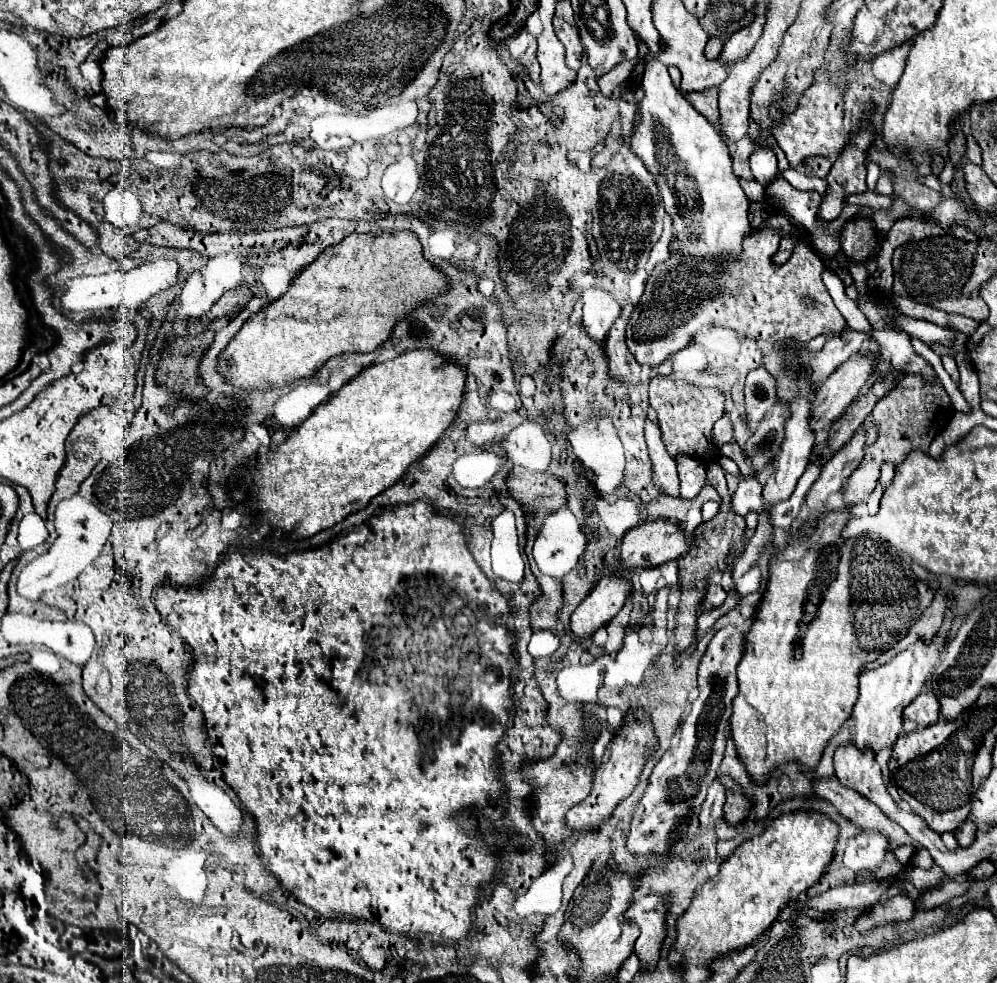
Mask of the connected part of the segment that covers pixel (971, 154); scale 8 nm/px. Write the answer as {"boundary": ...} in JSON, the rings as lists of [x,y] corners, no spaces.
{"boundary":[[[969,134],[967,136],[967,158],[973,162],[973,164],[981,164],[981,148],[977,144],[977,140]]]}

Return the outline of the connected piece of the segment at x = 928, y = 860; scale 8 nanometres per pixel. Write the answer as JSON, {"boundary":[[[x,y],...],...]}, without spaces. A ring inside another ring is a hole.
{"boundary":[[[919,848],[919,850],[915,852],[915,856],[913,856],[913,864],[919,866],[919,868],[931,868],[933,858],[931,858],[931,854],[929,854],[925,848]]]}

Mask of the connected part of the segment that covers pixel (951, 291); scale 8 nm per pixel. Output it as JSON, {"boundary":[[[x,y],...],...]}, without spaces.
{"boundary":[[[935,236],[917,242],[907,242],[895,248],[893,294],[913,298],[923,304],[943,298],[955,298],[965,286],[965,280],[969,278],[969,270],[973,268],[973,256],[975,256],[973,246],[953,236]]]}

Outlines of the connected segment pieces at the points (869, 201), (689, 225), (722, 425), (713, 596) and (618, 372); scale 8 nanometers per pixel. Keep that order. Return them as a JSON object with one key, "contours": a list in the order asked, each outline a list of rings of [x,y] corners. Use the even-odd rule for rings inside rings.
{"contours":[[[[867,190],[865,194],[851,194],[851,196],[845,196],[845,200],[848,204],[870,208],[889,208],[889,206],[891,206],[891,198],[889,198],[889,196],[883,196],[883,194],[871,192],[871,190]]],[[[651,60],[645,64],[643,72],[643,98],[639,98],[639,110],[641,110],[641,124],[635,126],[635,132],[631,136],[631,148],[633,152],[647,164],[649,172],[653,174],[655,182],[659,184],[663,192],[665,210],[673,216],[673,232],[679,238],[679,242],[689,248],[689,252],[699,254],[701,258],[713,260],[717,254],[739,254],[741,252],[741,236],[749,232],[749,200],[739,186],[739,180],[735,178],[732,170],[732,159],[729,156],[727,144],[721,140],[721,136],[713,130],[713,126],[705,120],[703,114],[699,114],[693,104],[673,86],[671,76],[667,72],[667,66],[659,60]]],[[[724,415],[713,426],[713,444],[719,449],[733,438],[733,430],[727,415]]],[[[719,586],[707,588],[707,592],[705,592],[705,608],[707,608],[707,610],[711,610],[711,608],[723,604],[723,600],[725,600],[723,588],[719,588]]],[[[617,318],[609,330],[607,336],[607,356],[609,356],[609,366],[613,376],[625,382],[637,382],[641,374],[641,364],[635,360],[635,356],[629,352],[625,344],[625,318]]]]}

